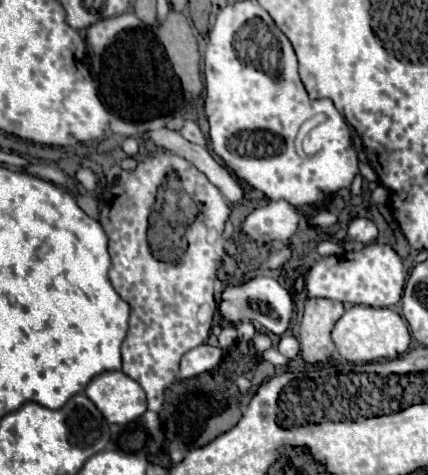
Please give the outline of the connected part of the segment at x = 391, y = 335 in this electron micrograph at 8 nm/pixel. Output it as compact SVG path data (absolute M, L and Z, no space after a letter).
M354 305L338 319L332 331L332 341L336 343L336 349L344 359L352 363L370 363L378 359L396 359L404 355L410 347L410 331L406 321L402 321L402 317L392 309Z

